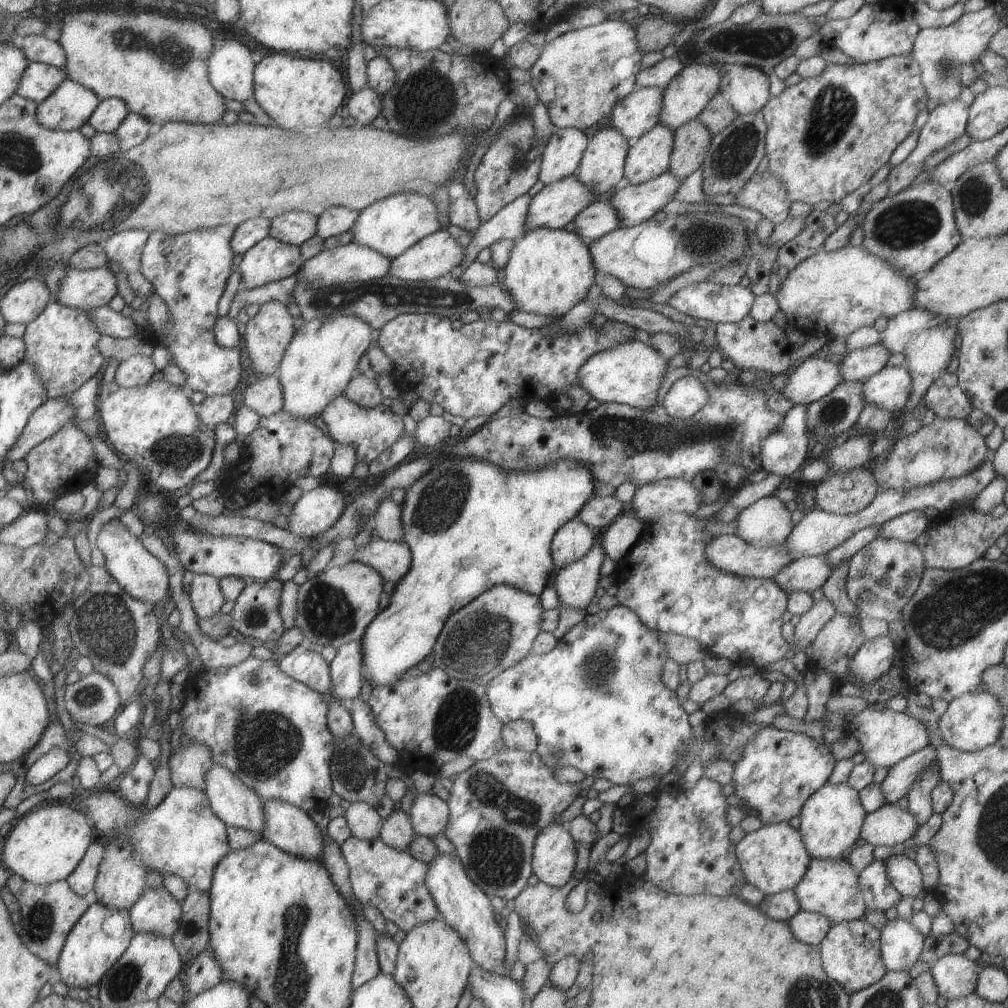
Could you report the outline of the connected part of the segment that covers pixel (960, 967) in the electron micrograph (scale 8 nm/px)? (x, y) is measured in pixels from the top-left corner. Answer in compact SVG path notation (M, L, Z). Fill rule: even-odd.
M949 954L939 958L931 968L938 994L948 1001L975 992L979 974L975 962L964 955Z

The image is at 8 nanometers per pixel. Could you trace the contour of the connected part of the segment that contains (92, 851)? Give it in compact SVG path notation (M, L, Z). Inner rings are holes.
M93 842L88 846L78 868L65 880L72 892L84 897L88 892L94 890L98 870L100 870L104 856L106 856L106 848L102 844Z

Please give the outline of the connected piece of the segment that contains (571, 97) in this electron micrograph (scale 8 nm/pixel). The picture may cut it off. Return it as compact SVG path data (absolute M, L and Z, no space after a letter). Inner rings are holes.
M605 20L597 25L574 29L555 38L541 49L540 56L530 68L530 84L538 94L538 100L546 105L551 123L556 129L586 129L608 118L620 102L634 92L643 52L636 42L635 23L620 20Z

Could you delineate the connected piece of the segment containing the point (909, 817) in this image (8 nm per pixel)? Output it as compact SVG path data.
M896 803L884 804L878 810L866 813L861 837L874 846L896 846L896 844L902 844L908 838L914 837L919 826L910 810L902 809Z

